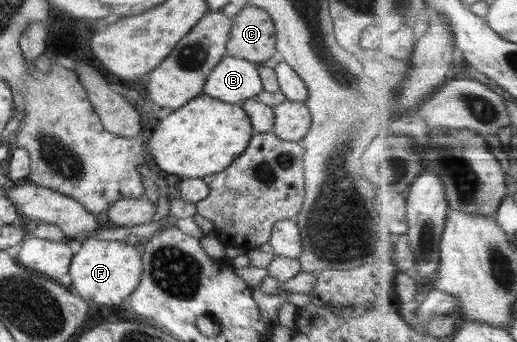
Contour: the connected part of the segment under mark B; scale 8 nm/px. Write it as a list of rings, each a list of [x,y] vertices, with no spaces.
[[[226,54],[207,76],[203,94],[236,105],[255,98],[263,91],[257,65]]]

